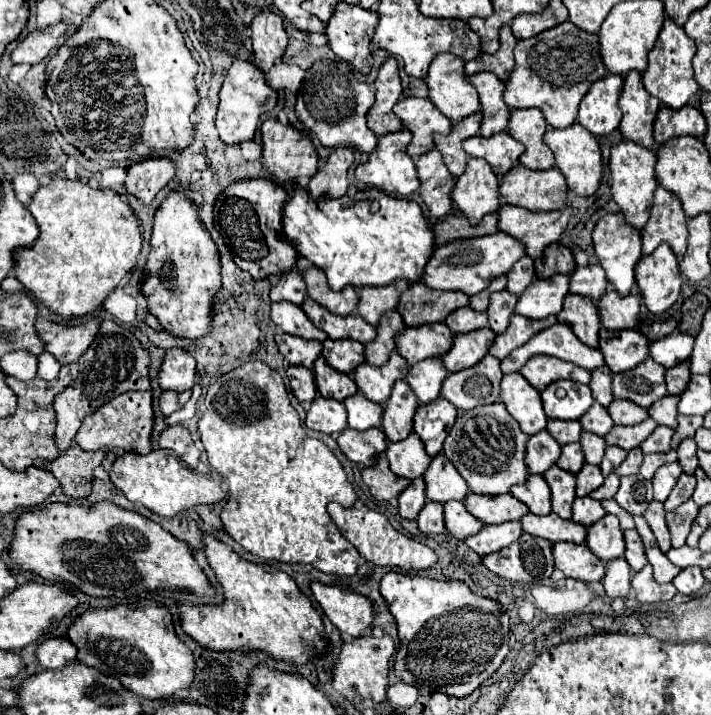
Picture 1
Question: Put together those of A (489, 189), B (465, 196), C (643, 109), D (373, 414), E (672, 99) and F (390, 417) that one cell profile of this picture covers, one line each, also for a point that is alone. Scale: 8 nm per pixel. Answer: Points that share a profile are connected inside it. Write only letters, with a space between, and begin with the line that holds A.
A B
C
D
E
F

